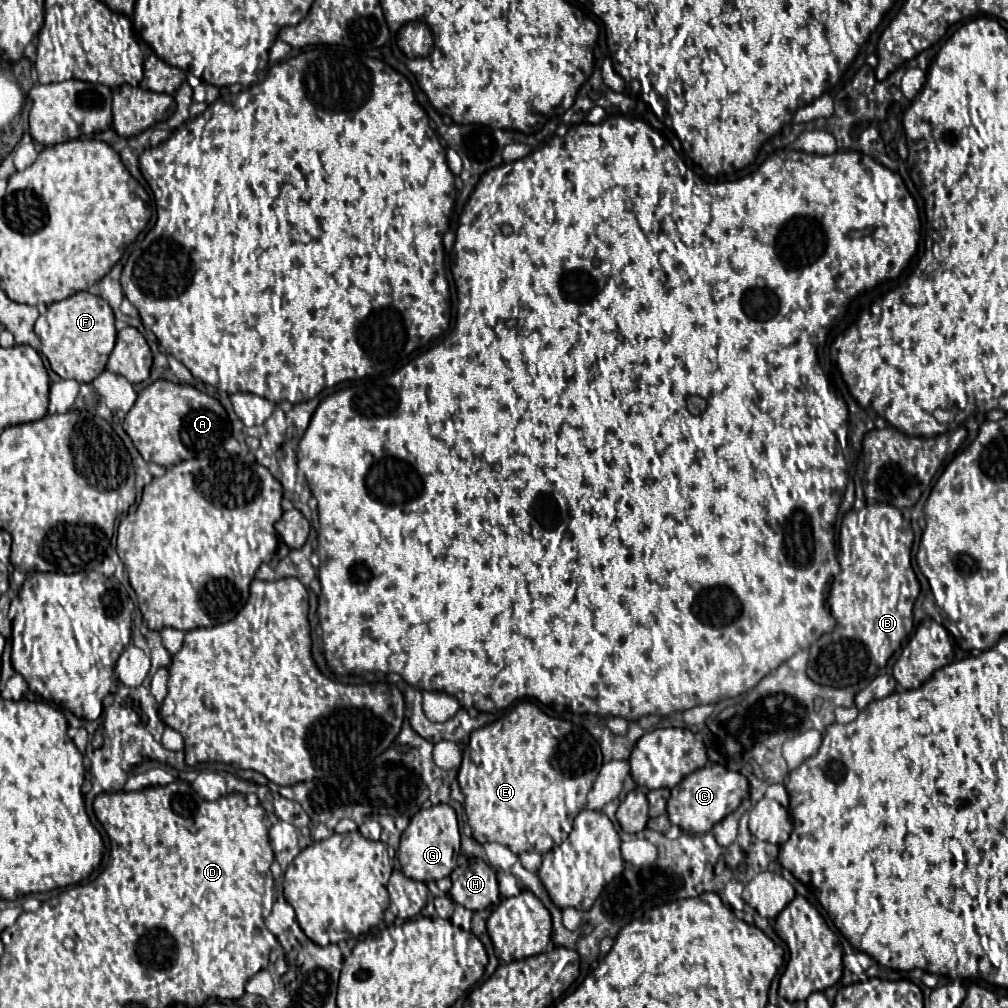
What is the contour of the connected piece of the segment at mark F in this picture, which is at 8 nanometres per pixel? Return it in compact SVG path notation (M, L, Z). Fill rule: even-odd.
M77 292L61 302L49 304L47 312L35 324L35 334L41 340L41 352L49 360L51 370L61 378L73 378L81 384L93 382L105 370L117 340L111 306L89 292Z

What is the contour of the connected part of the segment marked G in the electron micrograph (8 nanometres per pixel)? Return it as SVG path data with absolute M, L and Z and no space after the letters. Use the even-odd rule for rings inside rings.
M437 804L427 810L419 810L407 830L401 834L401 846L399 846L399 862L405 876L419 882L429 880L441 880L449 876L455 868L455 856L459 850L459 824L457 814L449 804Z

